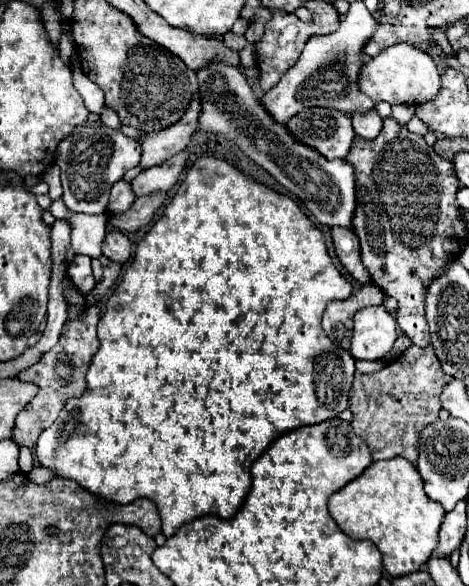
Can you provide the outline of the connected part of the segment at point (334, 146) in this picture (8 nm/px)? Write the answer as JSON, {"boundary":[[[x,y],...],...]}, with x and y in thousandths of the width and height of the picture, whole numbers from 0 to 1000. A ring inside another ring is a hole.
{"boundary":[[[655,184],[608,208],[612,225],[642,246],[676,256],[689,270],[736,270],[757,225],[748,201],[701,184]]]}

